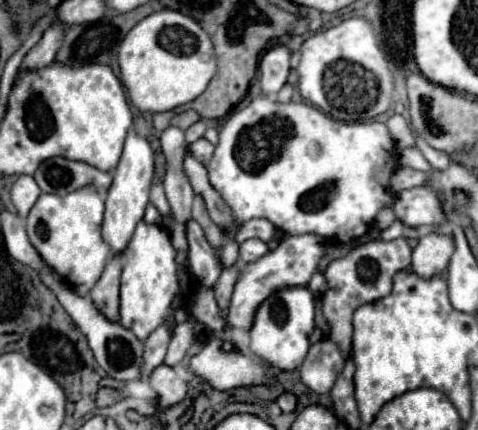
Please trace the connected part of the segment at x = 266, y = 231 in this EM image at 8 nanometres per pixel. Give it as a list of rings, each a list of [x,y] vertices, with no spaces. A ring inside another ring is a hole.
[[[256,218],[256,220],[250,220],[246,222],[238,234],[236,234],[236,242],[244,242],[244,240],[250,240],[250,238],[260,238],[264,242],[270,242],[274,236],[278,236],[278,228],[274,228],[274,224],[270,220],[264,220],[264,218]]]

